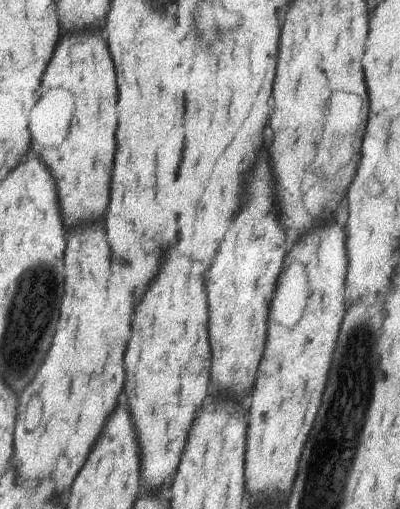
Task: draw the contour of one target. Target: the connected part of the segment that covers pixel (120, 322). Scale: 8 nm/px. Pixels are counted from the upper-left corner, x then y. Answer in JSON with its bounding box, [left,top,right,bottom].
[16,227,136,491]

